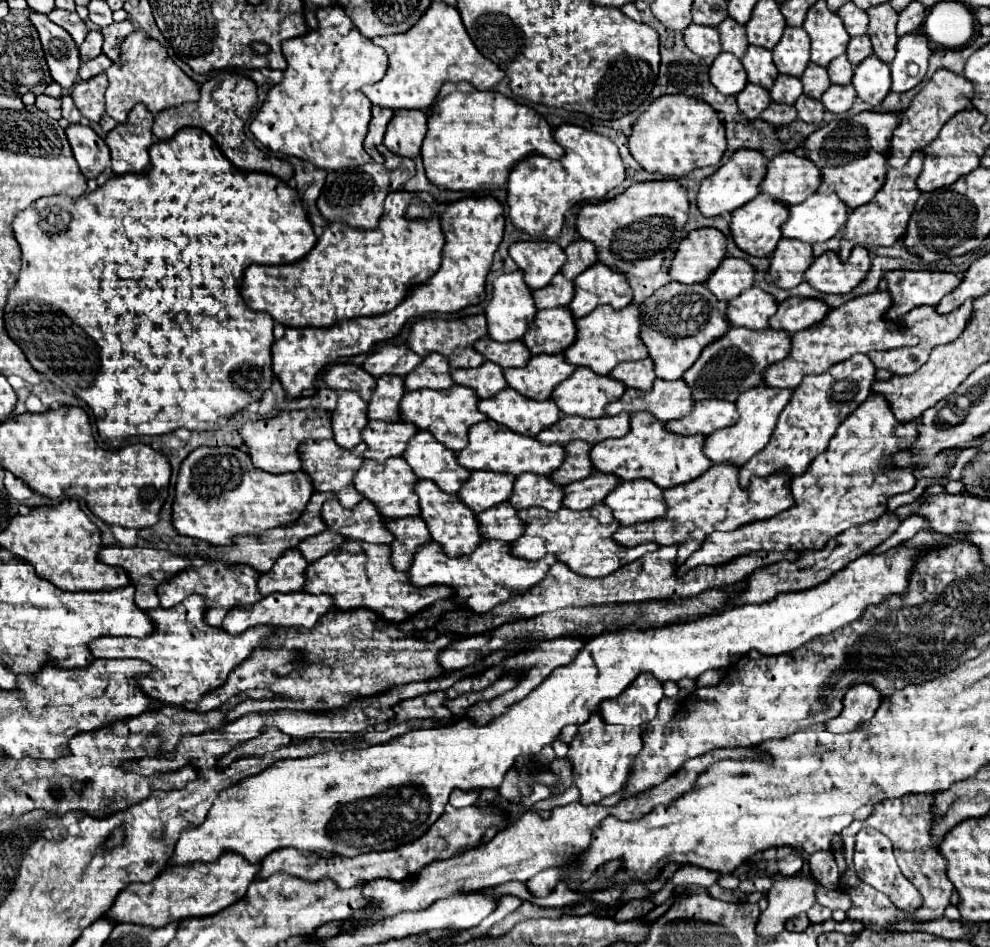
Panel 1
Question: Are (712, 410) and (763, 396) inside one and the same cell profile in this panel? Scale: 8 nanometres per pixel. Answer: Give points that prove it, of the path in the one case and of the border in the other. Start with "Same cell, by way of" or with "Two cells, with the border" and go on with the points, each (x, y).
Two cells, with the border (706, 436), (710, 436), (720, 429), (730, 428), (734, 426), (734, 423), (738, 422), (739, 413), (736, 402)

